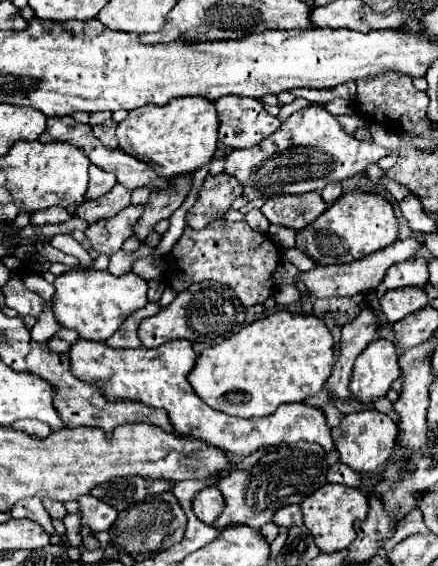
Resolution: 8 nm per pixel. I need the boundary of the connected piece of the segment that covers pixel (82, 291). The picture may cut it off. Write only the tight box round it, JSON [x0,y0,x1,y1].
[52,270,148,340]

